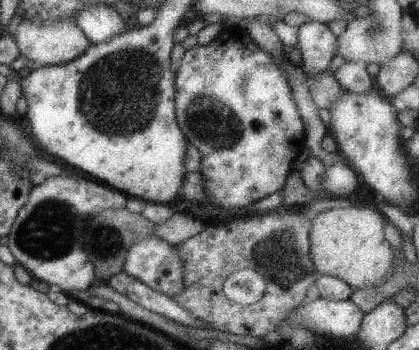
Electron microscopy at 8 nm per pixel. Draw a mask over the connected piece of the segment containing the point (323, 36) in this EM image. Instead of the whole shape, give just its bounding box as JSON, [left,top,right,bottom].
[297,21,336,79]

